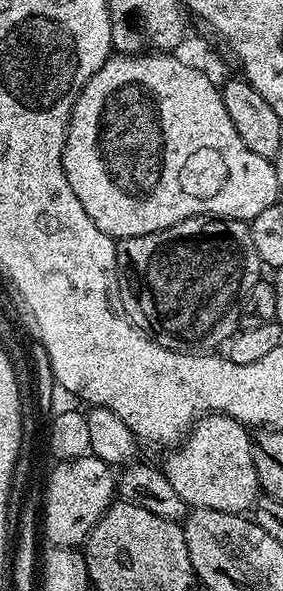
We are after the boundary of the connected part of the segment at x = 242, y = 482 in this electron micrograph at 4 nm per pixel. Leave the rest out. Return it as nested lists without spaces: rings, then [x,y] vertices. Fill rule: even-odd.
[[[225,413],[206,414],[192,425],[178,448],[168,453],[171,454],[161,465],[161,472],[167,476],[169,483],[173,483],[173,491],[177,491],[191,509],[243,515],[260,500],[261,486],[253,463],[253,437],[242,421]]]

